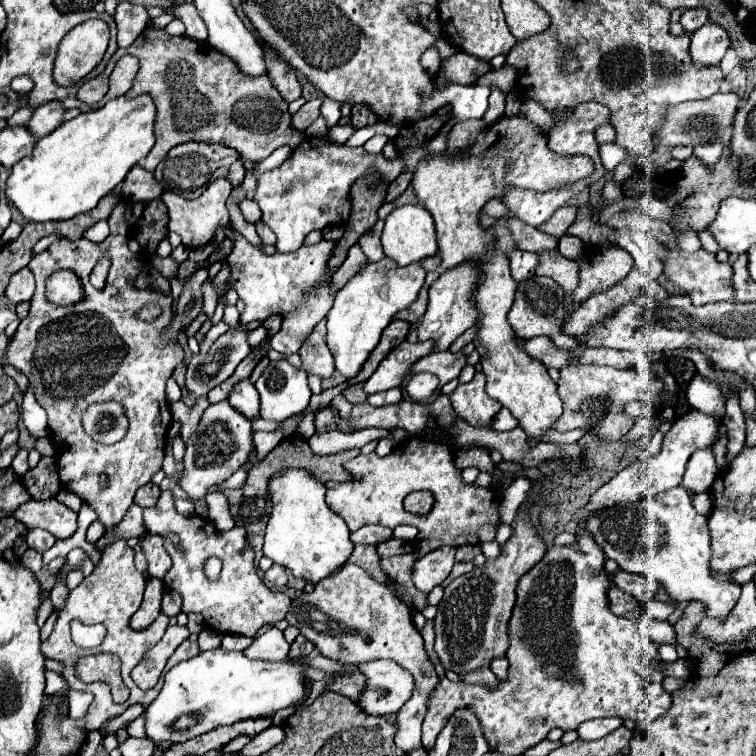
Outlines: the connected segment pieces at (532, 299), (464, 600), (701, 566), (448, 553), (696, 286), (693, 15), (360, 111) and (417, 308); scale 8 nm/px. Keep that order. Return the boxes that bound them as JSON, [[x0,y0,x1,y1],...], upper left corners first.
[[509,276,579,348],[433,514,543,674],[587,486,741,620],[411,546,455,594],[665,248,735,306],[681,8,707,32],[351,104,379,128],[395,284,429,324]]

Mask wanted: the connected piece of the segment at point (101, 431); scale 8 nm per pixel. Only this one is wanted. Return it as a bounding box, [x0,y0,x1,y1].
[83,402,127,444]

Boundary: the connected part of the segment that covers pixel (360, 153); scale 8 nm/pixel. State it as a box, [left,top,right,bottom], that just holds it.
[255,138,427,252]

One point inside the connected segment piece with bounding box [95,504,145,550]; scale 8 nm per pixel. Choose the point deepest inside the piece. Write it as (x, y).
(131, 526)

